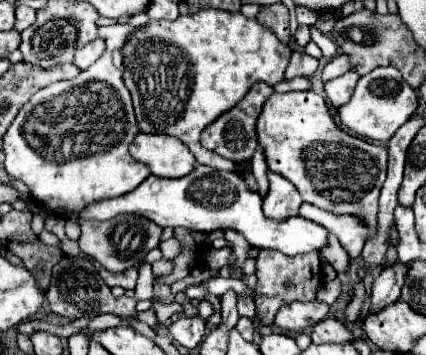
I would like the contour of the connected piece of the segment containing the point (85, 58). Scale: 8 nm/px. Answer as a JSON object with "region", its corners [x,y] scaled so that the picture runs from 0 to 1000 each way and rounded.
{"region":[[[223,107],[223,113],[209,118],[204,130],[195,130],[185,146],[176,146],[171,180],[176,180],[185,197],[200,197],[200,192],[209,192],[242,146],[246,146],[246,118],[242,118],[237,107]]]}

